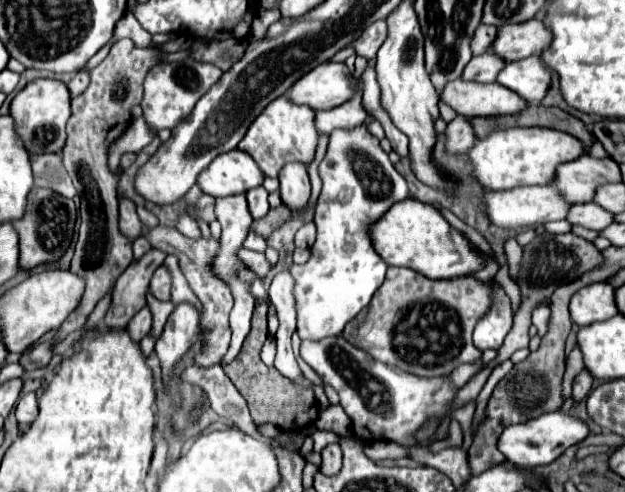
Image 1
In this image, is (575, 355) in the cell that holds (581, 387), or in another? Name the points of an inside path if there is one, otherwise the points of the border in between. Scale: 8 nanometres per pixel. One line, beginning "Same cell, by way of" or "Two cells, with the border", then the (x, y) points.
Two cells, with the border (572, 395), (572, 384), (574, 378), (578, 374), (580, 374), (580, 372), (585, 367)

